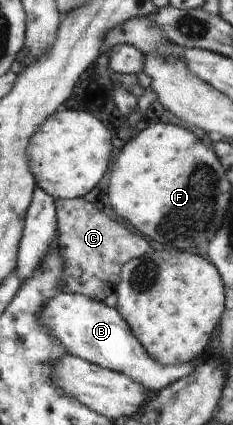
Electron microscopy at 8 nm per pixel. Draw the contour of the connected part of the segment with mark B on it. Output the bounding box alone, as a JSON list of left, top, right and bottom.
[42,291,195,393]

